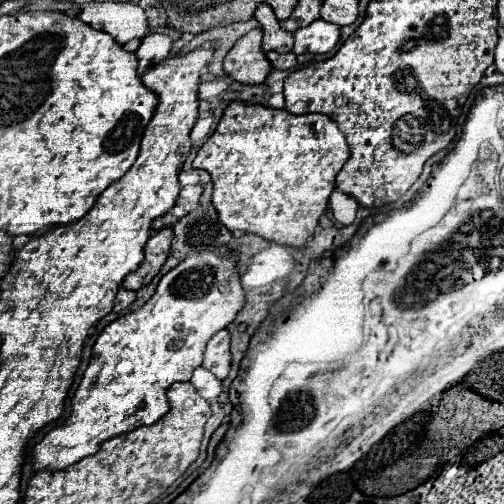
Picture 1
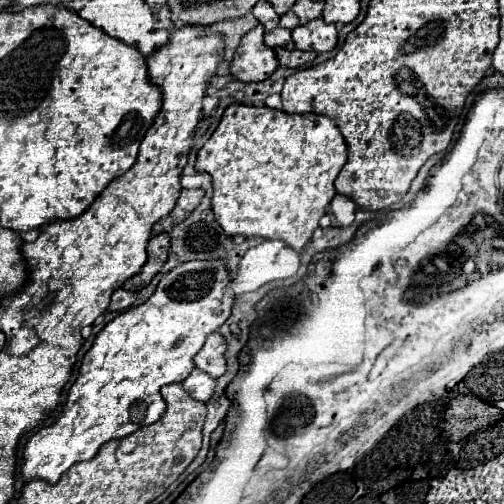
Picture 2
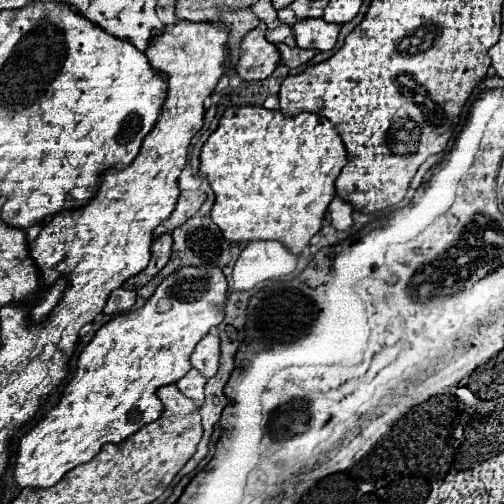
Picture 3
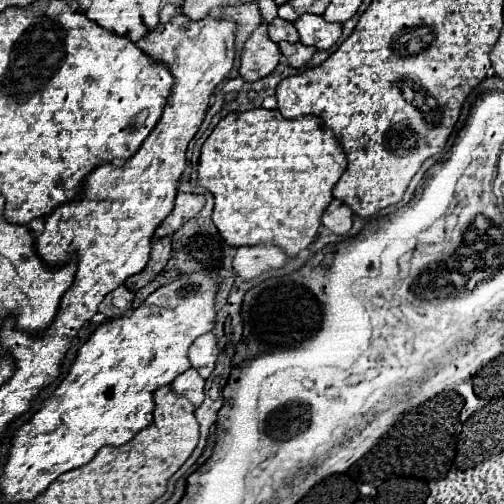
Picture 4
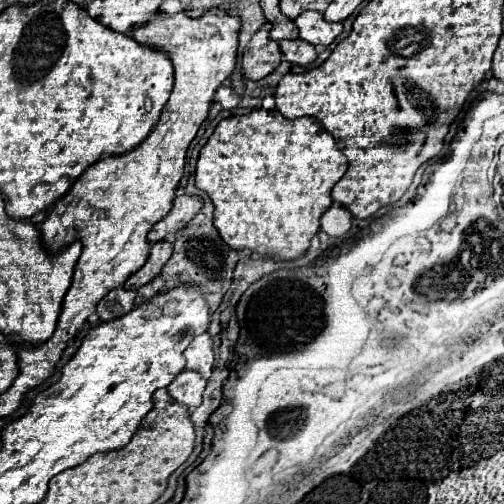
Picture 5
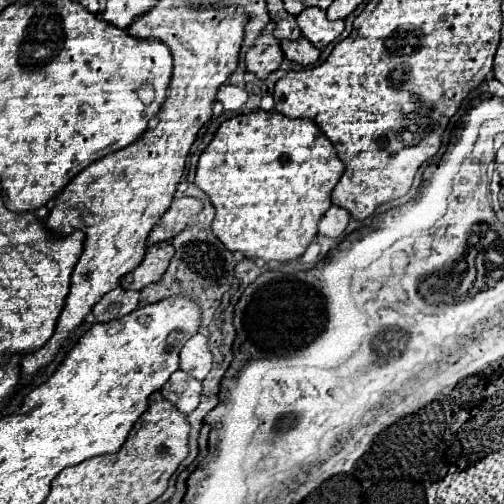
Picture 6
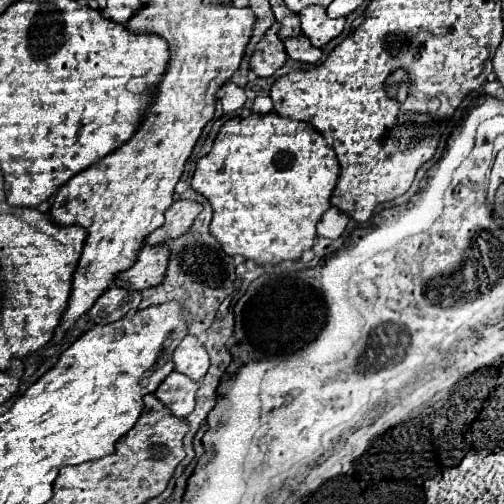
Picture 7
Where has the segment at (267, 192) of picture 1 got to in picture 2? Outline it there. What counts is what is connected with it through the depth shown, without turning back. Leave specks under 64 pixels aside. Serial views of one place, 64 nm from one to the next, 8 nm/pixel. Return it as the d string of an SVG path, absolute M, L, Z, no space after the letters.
M230 104L206 144L198 150L196 170L208 172L214 184L212 210L216 222L228 236L260 236L282 240L296 252L310 242L318 220L326 214L326 206L334 198L334 180L346 164L346 142L336 122L322 114L286 114L266 106Z

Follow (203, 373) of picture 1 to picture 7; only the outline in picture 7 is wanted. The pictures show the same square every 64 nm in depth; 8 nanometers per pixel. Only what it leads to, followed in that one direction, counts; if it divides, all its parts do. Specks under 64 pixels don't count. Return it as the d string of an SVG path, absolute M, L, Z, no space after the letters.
M172 372L160 388L154 392L160 402L164 402L174 416L186 418L194 406L196 406L196 392L198 392L198 382L188 378L186 374Z

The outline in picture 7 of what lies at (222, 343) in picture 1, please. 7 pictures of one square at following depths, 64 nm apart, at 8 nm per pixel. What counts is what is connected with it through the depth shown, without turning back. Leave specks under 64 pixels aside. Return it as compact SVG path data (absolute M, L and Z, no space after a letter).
M186 336L174 352L174 364L178 372L184 372L192 380L200 382L208 372L210 358L204 344L196 336Z

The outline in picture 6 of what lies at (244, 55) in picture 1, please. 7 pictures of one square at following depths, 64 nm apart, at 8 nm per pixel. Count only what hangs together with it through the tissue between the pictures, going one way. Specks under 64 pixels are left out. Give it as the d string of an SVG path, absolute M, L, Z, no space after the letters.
M270 22L244 56L246 70L254 72L258 78L266 78L270 72L278 70L278 66L284 60L280 42L272 36L272 30L274 30L274 24Z

